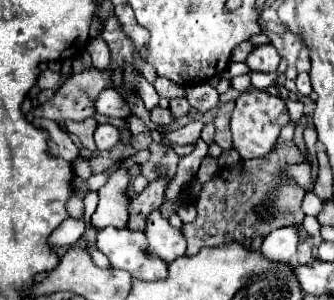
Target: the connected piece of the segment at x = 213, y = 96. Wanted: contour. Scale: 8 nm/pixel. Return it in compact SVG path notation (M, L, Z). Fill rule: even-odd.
M208 81L198 83L198 85L188 85L186 99L198 111L208 111L208 109L214 109L218 105L218 93Z

